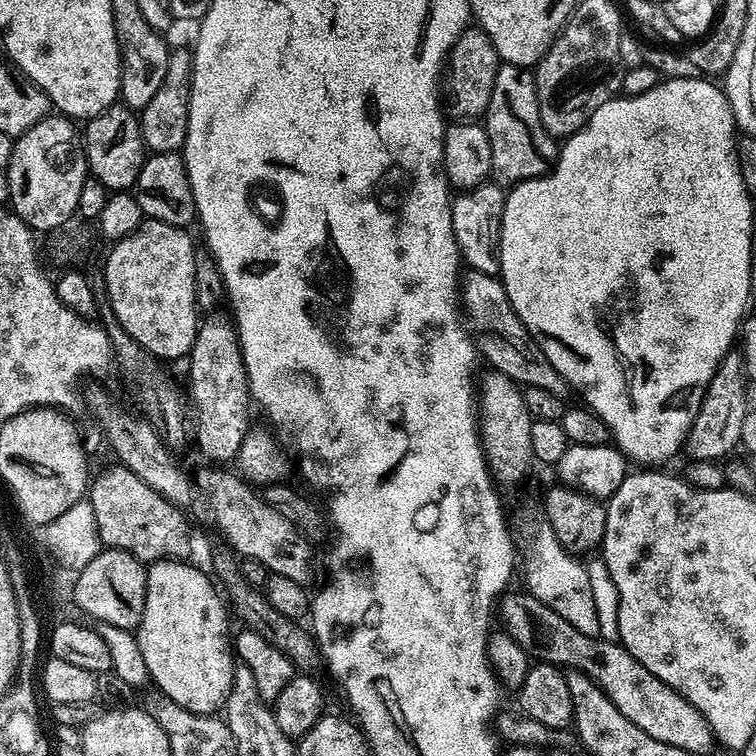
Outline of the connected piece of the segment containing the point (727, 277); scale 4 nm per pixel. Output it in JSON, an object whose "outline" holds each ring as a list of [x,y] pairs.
{"outline":[[[664,78],[654,86],[654,90],[646,90],[646,94],[638,94],[637,96],[621,94],[608,100],[602,106],[598,106],[598,110],[594,110],[594,114],[590,117],[587,124],[579,128],[576,133],[567,137],[559,145],[558,159],[549,171],[545,172],[543,176],[539,176],[533,180],[524,180],[521,184],[515,185],[504,198],[504,213],[502,214],[502,226],[500,227],[500,270],[498,278],[503,282],[506,294],[510,298],[510,306],[514,306],[518,318],[524,323],[526,330],[542,350],[542,354],[546,354],[550,366],[554,366],[554,370],[558,370],[558,374],[562,374],[564,381],[575,389],[575,391],[577,388],[578,391],[584,392],[583,403],[604,420],[611,435],[614,437],[615,443],[618,445],[620,451],[624,453],[625,457],[631,458],[633,461],[635,461],[634,459],[645,460],[648,463],[645,465],[648,466],[655,465],[652,464],[655,460],[668,460],[675,452],[679,453],[683,449],[684,439],[688,437],[690,426],[702,406],[702,398],[704,397],[704,391],[708,389],[710,378],[714,378],[718,362],[733,347],[732,339],[735,336],[737,339],[738,333],[742,328],[742,321],[749,311],[749,309],[747,310],[748,299],[753,295],[750,290],[750,258],[754,254],[754,248],[752,248],[753,197],[746,190],[746,186],[742,182],[742,174],[738,170],[735,141],[737,135],[738,129],[735,118],[731,114],[730,102],[724,95],[724,89],[719,83],[713,82],[708,78],[699,78],[696,80]]]}

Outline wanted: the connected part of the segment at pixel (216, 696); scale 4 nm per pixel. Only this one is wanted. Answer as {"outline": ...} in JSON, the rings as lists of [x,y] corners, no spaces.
{"outline":[[[157,560],[147,565],[146,571],[146,606],[135,633],[150,680],[178,706],[194,714],[219,713],[228,700],[237,665],[230,632],[228,636],[225,597],[216,593],[211,578],[192,562]]]}

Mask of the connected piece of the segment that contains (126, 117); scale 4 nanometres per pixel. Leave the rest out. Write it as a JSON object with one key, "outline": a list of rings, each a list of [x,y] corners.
{"outline":[[[113,106],[107,108],[102,114],[98,114],[94,119],[87,121],[82,128],[82,143],[84,154],[88,158],[88,171],[95,179],[101,180],[110,190],[128,190],[135,185],[146,159],[146,149],[140,133],[140,118],[133,109]]]}

